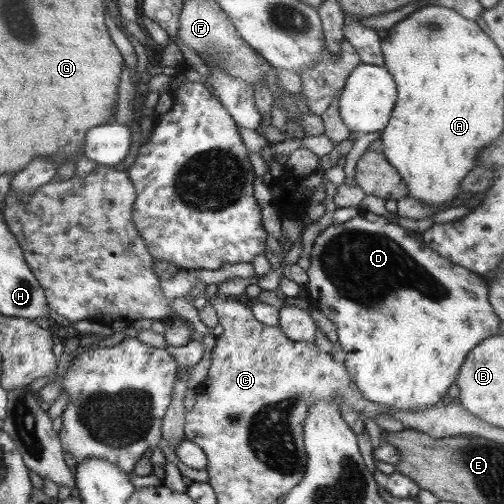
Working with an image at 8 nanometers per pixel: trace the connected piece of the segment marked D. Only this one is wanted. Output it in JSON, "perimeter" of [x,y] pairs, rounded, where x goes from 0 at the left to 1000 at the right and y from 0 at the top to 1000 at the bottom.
{"perimeter":[[[712,419],[708,427],[683,442],[657,442],[627,468],[621,480],[613,504],[615,524],[607,534],[611,560],[603,567],[607,599],[621,611],[629,611],[633,619],[641,619],[669,651],[669,683],[677,687],[675,716],[683,722],[683,734],[694,746],[700,766],[716,778],[720,790],[734,798],[772,806],[778,813],[833,813],[867,804],[875,788],[889,782],[889,774],[901,764],[903,750],[931,694],[960,671],[988,663],[992,635],[970,603],[960,552],[871,508],[835,478],[815,472],[806,454],[796,452],[788,442],[772,440],[760,429],[732,419]]]}

